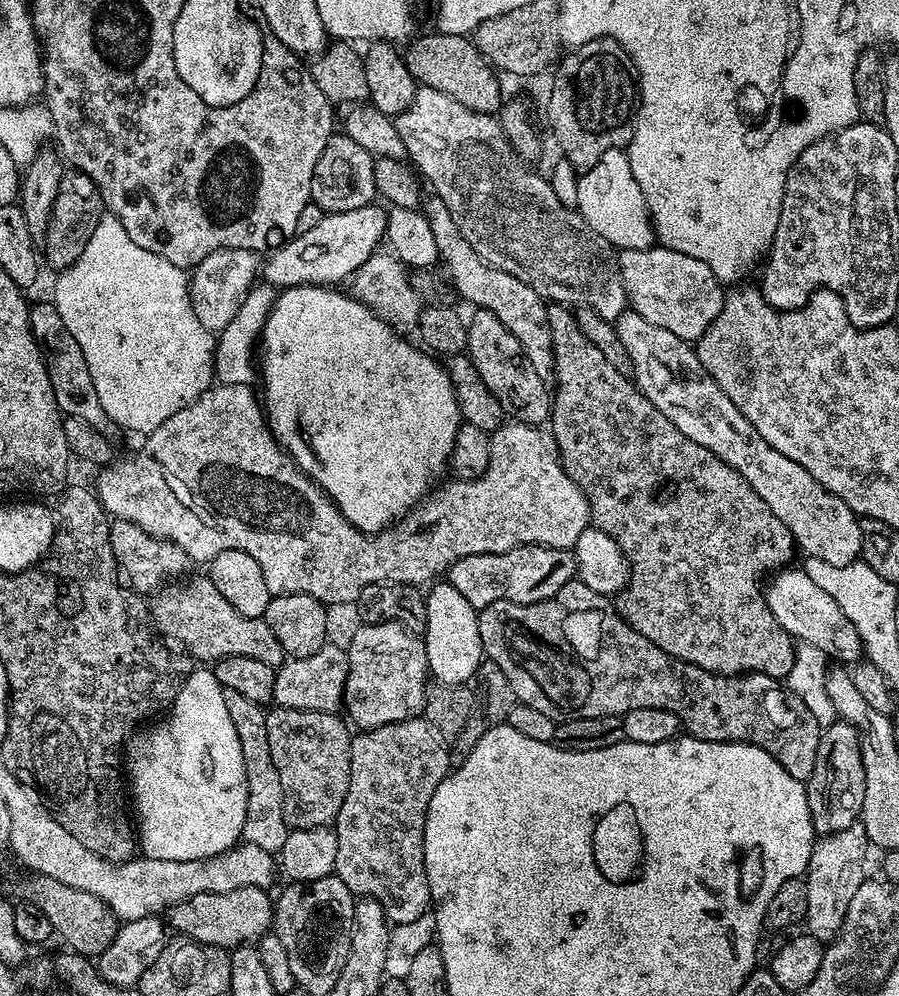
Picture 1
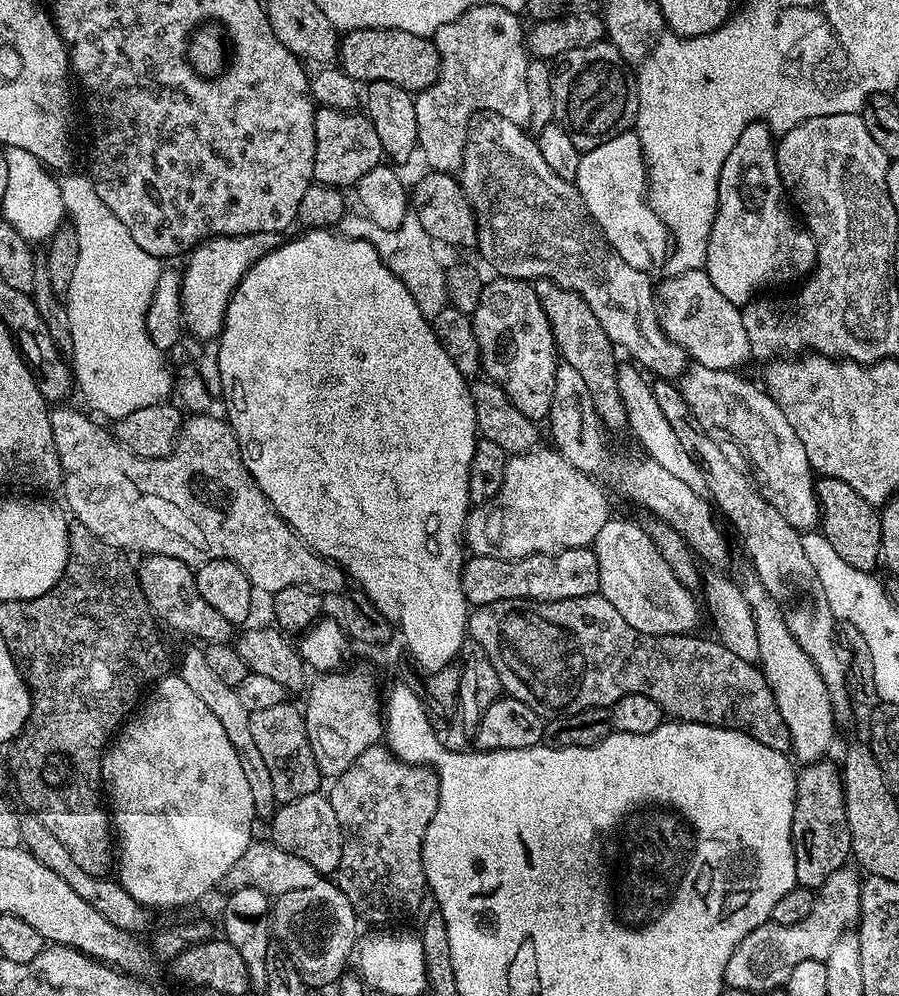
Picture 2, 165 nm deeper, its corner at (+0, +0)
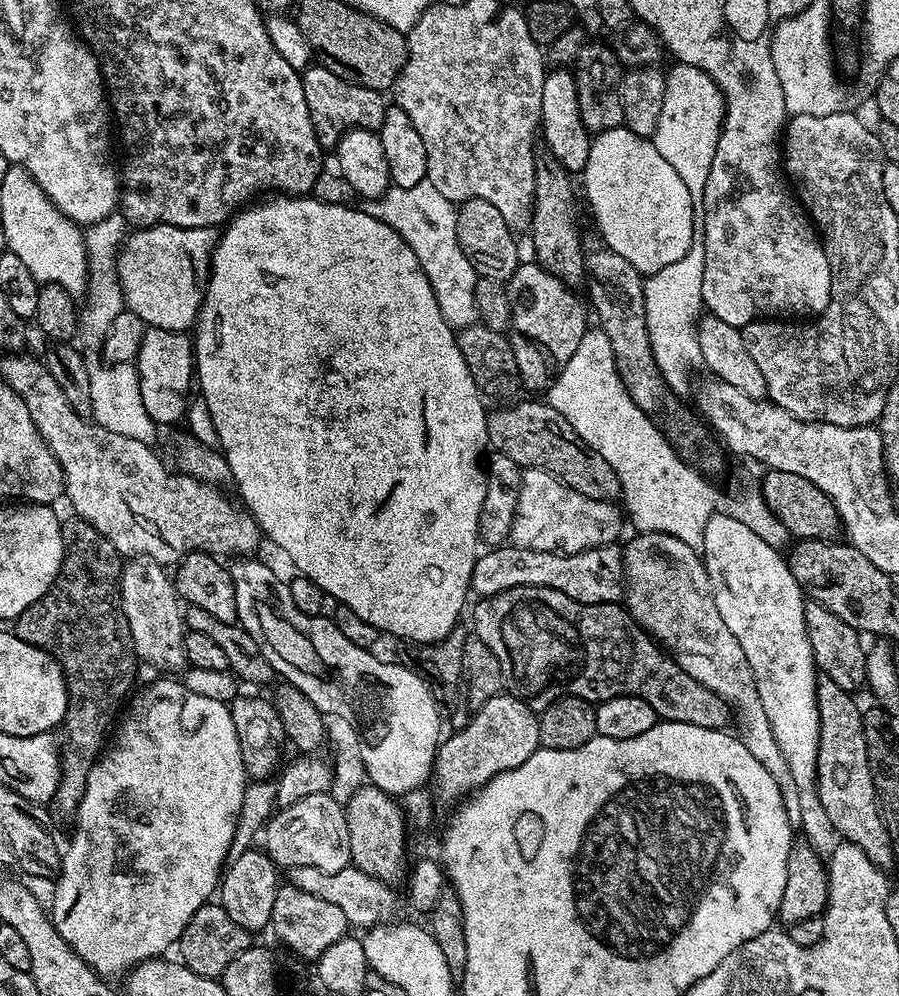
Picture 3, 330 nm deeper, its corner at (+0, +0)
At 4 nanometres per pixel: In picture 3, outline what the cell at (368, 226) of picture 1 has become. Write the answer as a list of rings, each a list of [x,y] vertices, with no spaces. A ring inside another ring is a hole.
[[[155,224],[149,228],[129,231],[120,245],[120,254],[116,257],[116,273],[120,293],[124,295],[125,309],[138,314],[140,321],[147,327],[188,332],[195,325],[196,315],[200,313],[200,306],[204,301],[204,285],[208,282],[208,269],[217,239],[216,228],[183,228]]]

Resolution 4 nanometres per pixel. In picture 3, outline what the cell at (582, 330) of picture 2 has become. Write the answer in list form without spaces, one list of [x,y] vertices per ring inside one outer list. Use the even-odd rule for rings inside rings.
[[[544,154],[537,159],[530,237],[536,247],[535,263],[565,284],[576,286],[586,276],[586,252],[580,249],[580,236],[576,233],[576,192],[572,189],[572,180],[573,177],[553,156]]]

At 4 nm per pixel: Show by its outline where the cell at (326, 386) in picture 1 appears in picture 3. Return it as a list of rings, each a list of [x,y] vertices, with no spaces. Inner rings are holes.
[[[276,194],[276,195],[273,195],[273,196],[272,196],[272,197],[271,197],[271,198],[272,198],[272,199],[273,199],[273,200],[264,200],[264,201],[262,201],[262,202],[261,202],[261,204],[256,204],[256,203],[257,203],[257,202],[252,202],[252,203],[249,203],[249,204],[248,204],[248,205],[247,205],[247,207],[245,207],[245,208],[244,208],[244,209],[243,209],[243,210],[240,210],[240,211],[237,211],[237,212],[236,212],[236,213],[235,213],[235,215],[233,215],[233,217],[232,217],[232,219],[231,219],[231,220],[229,220],[229,221],[227,221],[227,224],[226,224],[226,227],[225,227],[225,228],[224,228],[224,229],[223,229],[223,231],[224,231],[224,230],[225,230],[225,232],[223,232],[223,231],[221,231],[221,232],[220,232],[220,233],[219,233],[219,236],[218,236],[218,239],[217,239],[217,242],[216,242],[216,248],[215,248],[215,249],[214,249],[214,250],[213,250],[213,251],[212,251],[212,262],[211,262],[211,265],[210,265],[210,267],[209,267],[209,269],[208,269],[208,282],[207,282],[207,284],[205,284],[205,285],[204,285],[204,301],[203,301],[203,302],[202,302],[202,304],[201,304],[201,306],[200,306],[200,313],[198,313],[198,314],[197,314],[197,315],[196,315],[196,322],[195,322],[195,325],[194,325],[194,376],[195,376],[195,379],[196,379],[196,380],[197,380],[197,381],[198,381],[198,388],[199,388],[199,384],[200,384],[200,396],[201,396],[201,398],[202,398],[202,399],[204,399],[204,408],[205,408],[205,410],[206,410],[206,411],[208,411],[208,420],[209,420],[209,422],[210,422],[210,423],[212,423],[212,428],[213,428],[213,430],[214,430],[214,431],[216,431],[216,436],[217,436],[217,438],[218,438],[218,439],[220,439],[220,444],[219,444],[219,443],[218,443],[218,448],[219,448],[219,451],[221,451],[221,452],[223,452],[223,454],[224,454],[224,457],[225,457],[225,458],[226,458],[226,462],[227,462],[227,463],[228,463],[228,465],[229,465],[229,466],[230,466],[230,470],[231,470],[231,471],[232,471],[232,484],[233,484],[233,485],[234,485],[234,488],[237,488],[237,490],[238,490],[238,491],[240,491],[240,496],[241,496],[241,497],[240,497],[240,496],[239,496],[239,499],[240,499],[240,500],[241,500],[241,501],[242,501],[242,504],[243,504],[243,507],[244,507],[244,508],[245,508],[245,509],[247,509],[247,511],[249,511],[249,512],[251,512],[251,514],[252,514],[252,516],[253,516],[253,517],[254,517],[254,519],[256,519],[256,525],[258,525],[258,526],[259,526],[259,527],[260,527],[260,531],[261,531],[261,533],[263,533],[263,535],[264,535],[264,536],[265,536],[265,537],[267,537],[267,539],[268,539],[268,536],[269,536],[269,538],[270,538],[270,539],[272,539],[272,540],[273,540],[273,542],[274,542],[274,543],[276,543],[276,544],[277,544],[277,546],[278,546],[278,547],[280,547],[280,548],[281,548],[281,550],[282,550],[282,551],[284,551],[284,552],[285,552],[285,554],[286,554],[286,555],[288,555],[288,560],[289,560],[289,562],[290,562],[290,563],[292,563],[292,564],[293,564],[293,566],[294,566],[294,567],[296,567],[296,569],[295,569],[295,571],[296,571],[296,572],[297,572],[297,573],[299,573],[299,575],[301,575],[301,576],[305,576],[305,577],[306,577],[306,578],[310,578],[310,582],[314,582],[314,583],[315,583],[315,584],[317,584],[317,585],[318,585],[318,587],[319,587],[319,588],[321,588],[321,589],[322,589],[322,590],[323,590],[323,592],[324,592],[324,594],[325,594],[325,597],[328,597],[328,598],[331,598],[331,599],[332,599],[332,596],[333,596],[333,598],[334,598],[334,599],[333,599],[333,601],[335,601],[335,603],[336,603],[336,604],[345,604],[345,605],[346,605],[346,607],[347,607],[347,608],[349,608],[349,609],[350,609],[350,610],[354,610],[354,614],[358,614],[358,618],[366,618],[366,622],[370,622],[370,623],[371,623],[371,624],[373,624],[373,626],[375,626],[375,627],[376,627],[376,628],[377,628],[377,629],[378,629],[378,630],[379,630],[379,631],[380,631],[380,633],[382,633],[382,634],[387,634],[387,635],[388,635],[388,632],[389,632],[389,634],[390,634],[390,635],[392,635],[392,636],[400,636],[400,637],[396,637],[396,638],[399,638],[399,639],[400,639],[400,640],[401,640],[401,641],[404,641],[404,642],[411,642],[411,643],[413,643],[413,644],[433,644],[433,643],[434,643],[434,642],[438,642],[438,641],[439,641],[439,640],[447,640],[447,639],[448,639],[448,636],[449,636],[449,635],[450,635],[450,633],[452,633],[452,632],[454,632],[454,631],[457,631],[457,628],[458,628],[458,625],[459,625],[459,624],[456,624],[456,623],[458,623],[458,622],[459,622],[459,620],[460,620],[460,611],[462,611],[462,610],[463,610],[463,608],[464,608],[464,599],[466,599],[466,598],[467,598],[467,596],[470,596],[470,585],[471,585],[471,582],[472,582],[472,575],[473,575],[473,574],[474,574],[474,562],[475,562],[475,561],[476,561],[476,558],[477,558],[477,555],[478,555],[478,541],[479,541],[479,538],[480,538],[480,535],[479,535],[479,534],[478,534],[478,514],[482,514],[482,502],[483,502],[483,500],[484,500],[484,499],[486,499],[486,482],[487,482],[487,481],[488,481],[488,473],[487,473],[487,471],[486,471],[486,468],[485,468],[485,465],[484,465],[484,464],[483,464],[483,463],[482,463],[482,461],[483,461],[483,460],[484,460],[484,459],[485,459],[485,456],[486,456],[486,453],[487,453],[487,452],[488,452],[488,451],[489,451],[489,448],[490,448],[490,445],[489,445],[489,442],[488,442],[488,412],[487,412],[487,411],[486,411],[486,407],[485,407],[485,408],[484,408],[484,404],[485,404],[485,401],[484,401],[484,400],[483,400],[483,399],[482,399],[482,397],[481,397],[481,395],[480,395],[480,391],[479,391],[479,390],[478,390],[478,386],[477,386],[477,385],[476,385],[476,383],[475,383],[475,382],[474,382],[474,378],[470,378],[470,370],[466,370],[466,358],[462,358],[462,350],[458,350],[458,346],[457,346],[457,345],[456,345],[456,332],[455,332],[455,331],[454,331],[454,329],[452,329],[452,327],[450,327],[450,326],[449,326],[449,325],[448,325],[448,323],[447,323],[447,322],[446,322],[446,318],[442,318],[442,310],[438,310],[438,298],[434,298],[434,290],[430,290],[430,278],[426,278],[426,274],[425,274],[425,273],[424,273],[424,271],[423,271],[423,270],[422,270],[422,266],[421,266],[421,265],[420,265],[420,263],[419,263],[419,262],[418,262],[418,258],[417,258],[417,257],[416,257],[416,255],[415,255],[415,254],[414,254],[414,250],[410,250],[410,246],[406,246],[406,242],[405,242],[405,241],[404,241],[404,240],[403,240],[403,238],[402,238],[402,237],[400,237],[400,235],[399,235],[399,234],[397,234],[397,232],[395,232],[395,230],[394,230],[394,229],[392,229],[392,228],[391,228],[391,227],[390,227],[390,226],[386,226],[386,222],[378,222],[378,218],[370,218],[370,214],[366,214],[366,213],[365,213],[365,212],[362,212],[362,211],[360,211],[360,209],[359,209],[359,207],[356,207],[356,206],[349,206],[349,205],[347,205],[347,204],[343,204],[343,205],[342,205],[342,206],[334,206],[334,205],[333,205],[333,204],[331,204],[331,203],[330,203],[330,202],[322,202],[322,201],[321,201],[321,200],[318,200],[318,199],[316,199],[316,197],[315,197],[315,196],[313,196],[313,195],[311,195],[311,194],[305,194],[305,195],[303,195],[303,196],[290,196],[290,195],[287,195],[287,194]]]

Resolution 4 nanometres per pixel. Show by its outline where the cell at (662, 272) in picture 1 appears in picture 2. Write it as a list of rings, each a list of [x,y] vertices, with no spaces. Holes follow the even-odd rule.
[[[703,268],[686,270],[686,274],[669,276],[661,281],[658,284],[658,308],[664,333],[682,346],[697,364],[710,366],[710,370],[739,369],[739,364],[750,356],[740,308],[722,298]]]

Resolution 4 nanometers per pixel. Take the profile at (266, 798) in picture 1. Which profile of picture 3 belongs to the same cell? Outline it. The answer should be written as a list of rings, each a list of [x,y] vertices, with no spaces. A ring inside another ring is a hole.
[[[129,559],[120,574],[120,609],[126,614],[126,622],[130,626],[135,655],[157,670],[169,668],[172,671],[169,673],[176,674],[188,664],[184,649],[186,625],[173,577],[164,572],[167,571],[153,560]]]

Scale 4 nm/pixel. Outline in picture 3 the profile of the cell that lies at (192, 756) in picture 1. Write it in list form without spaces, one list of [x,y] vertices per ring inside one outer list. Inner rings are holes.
[[[157,678],[151,682],[143,685],[144,689],[140,693],[137,691],[135,695],[131,697],[132,705],[128,708],[128,713],[124,716],[124,721],[119,724],[115,729],[114,735],[111,737],[110,743],[101,751],[97,761],[93,764],[90,774],[86,778],[86,786],[84,787],[84,793],[80,799],[80,805],[76,807],[76,815],[74,817],[74,823],[76,823],[76,833],[72,836],[72,841],[69,842],[68,848],[63,849],[60,858],[60,871],[55,877],[54,883],[56,883],[56,893],[52,896],[52,908],[50,904],[50,915],[52,918],[52,924],[58,930],[58,934],[62,934],[62,938],[66,943],[71,946],[75,952],[85,962],[87,962],[91,968],[94,969],[100,976],[105,978],[113,978],[112,976],[123,977],[125,974],[132,971],[137,964],[141,964],[144,960],[154,960],[165,955],[164,952],[168,947],[175,945],[179,941],[180,936],[186,930],[186,926],[190,922],[190,918],[194,918],[194,914],[204,904],[209,903],[213,899],[214,893],[217,891],[218,885],[222,879],[222,873],[226,867],[226,861],[229,859],[228,851],[232,845],[232,839],[234,838],[234,830],[236,829],[236,819],[238,814],[242,810],[242,798],[244,797],[244,789],[249,783],[250,777],[244,770],[244,763],[242,762],[242,750],[238,750],[238,733],[234,731],[234,718],[232,717],[231,707],[222,702],[214,702],[214,698],[205,698],[203,694],[194,694],[194,690],[190,690],[179,679],[168,678],[172,680],[163,680],[163,678]]]

